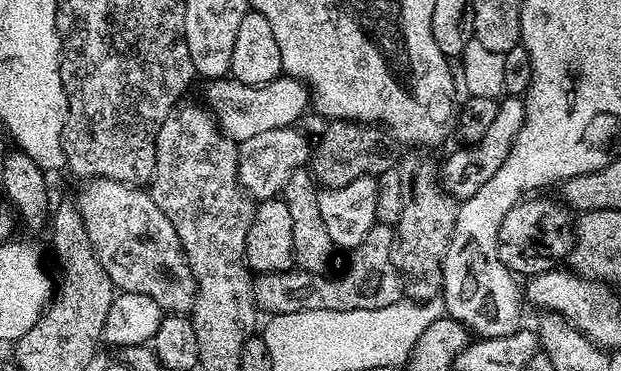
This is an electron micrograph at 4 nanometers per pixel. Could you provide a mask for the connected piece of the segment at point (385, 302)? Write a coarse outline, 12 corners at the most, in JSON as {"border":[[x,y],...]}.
{"border":[[376,223],[340,276],[256,275],[256,309],[381,310],[404,299],[397,232]]}

